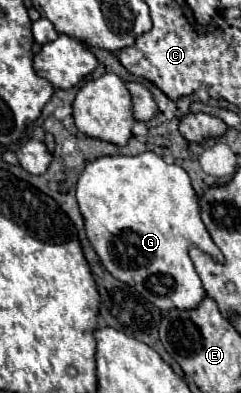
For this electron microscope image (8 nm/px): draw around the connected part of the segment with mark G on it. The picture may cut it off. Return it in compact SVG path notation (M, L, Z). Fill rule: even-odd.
M142 152L136 156L102 156L86 164L76 186L76 198L86 222L88 240L114 278L130 284L140 296L150 300L160 310L194 310L200 306L206 290L194 270L194 262L190 260L188 250L190 246L196 246L216 262L224 262L224 256L212 242L200 218L198 194L194 192L190 176L184 168L166 164L154 152Z

